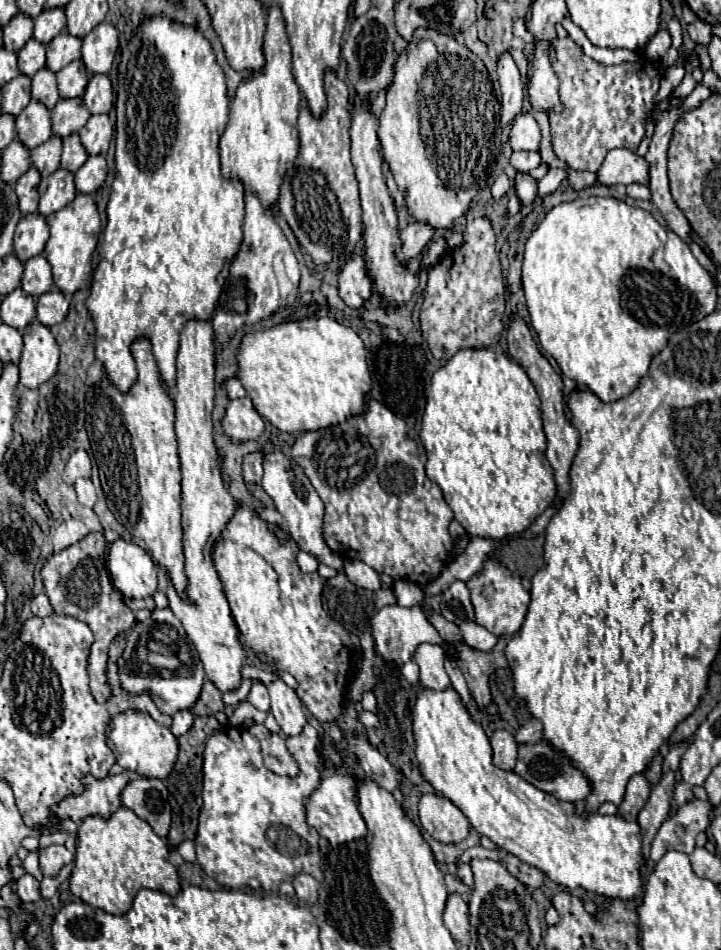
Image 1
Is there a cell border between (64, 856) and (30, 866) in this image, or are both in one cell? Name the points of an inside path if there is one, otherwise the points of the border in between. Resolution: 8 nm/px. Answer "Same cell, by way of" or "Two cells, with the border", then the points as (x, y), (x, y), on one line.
Two cells, with the border (37, 852), (39, 867), (41, 868), (42, 874), (44, 876)

